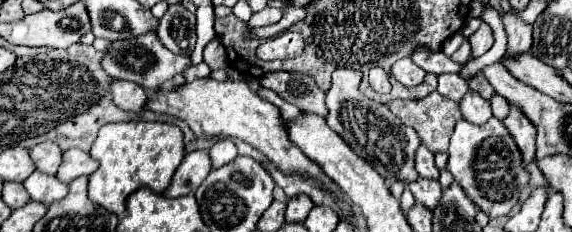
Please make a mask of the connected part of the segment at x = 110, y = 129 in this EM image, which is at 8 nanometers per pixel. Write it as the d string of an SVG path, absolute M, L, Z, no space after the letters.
M116 122L100 128L90 154L100 162L100 168L90 176L90 200L116 216L122 216L126 198L138 188L148 186L156 194L162 194L168 188L184 158L184 136L178 126L166 122Z

